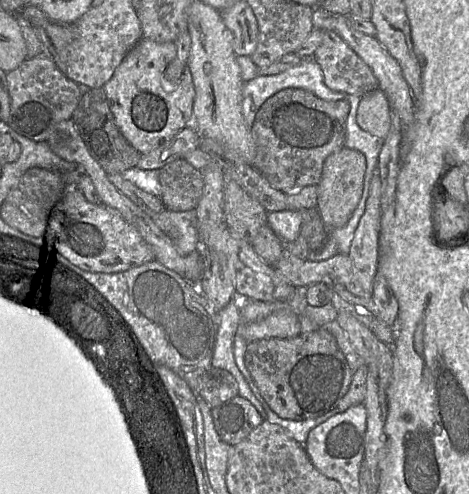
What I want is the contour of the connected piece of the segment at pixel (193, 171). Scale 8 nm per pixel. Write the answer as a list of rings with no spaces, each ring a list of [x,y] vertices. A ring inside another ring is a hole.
[[[177,159],[159,169],[161,200],[171,211],[188,211],[198,205],[204,188],[202,171]]]

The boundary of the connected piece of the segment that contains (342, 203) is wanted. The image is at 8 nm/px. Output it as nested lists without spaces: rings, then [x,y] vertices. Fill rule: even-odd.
[[[342,147],[326,159],[321,179],[317,184],[317,208],[325,227],[329,231],[345,226],[350,220],[361,199],[366,166],[365,155],[347,147]]]

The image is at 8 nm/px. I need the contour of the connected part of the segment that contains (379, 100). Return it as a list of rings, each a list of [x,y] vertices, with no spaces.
[[[376,89],[362,96],[356,119],[362,129],[384,141],[391,126],[391,106],[387,95]]]

